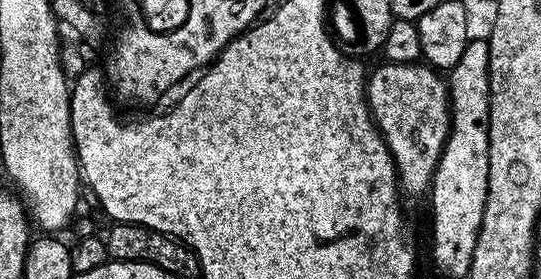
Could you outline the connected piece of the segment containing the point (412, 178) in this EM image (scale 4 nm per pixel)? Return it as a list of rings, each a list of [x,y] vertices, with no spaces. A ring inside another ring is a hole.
[[[384,61],[375,71],[366,75],[367,106],[371,110],[371,117],[375,119],[375,125],[383,135],[385,144],[389,148],[391,158],[395,162],[395,172],[399,175],[399,188],[404,195],[411,198],[419,198],[428,193],[431,182],[435,179],[435,170],[439,167],[439,157],[443,155],[443,149],[447,143],[447,137],[451,135],[451,96],[448,83],[444,75],[430,64],[422,61],[396,62]]]

